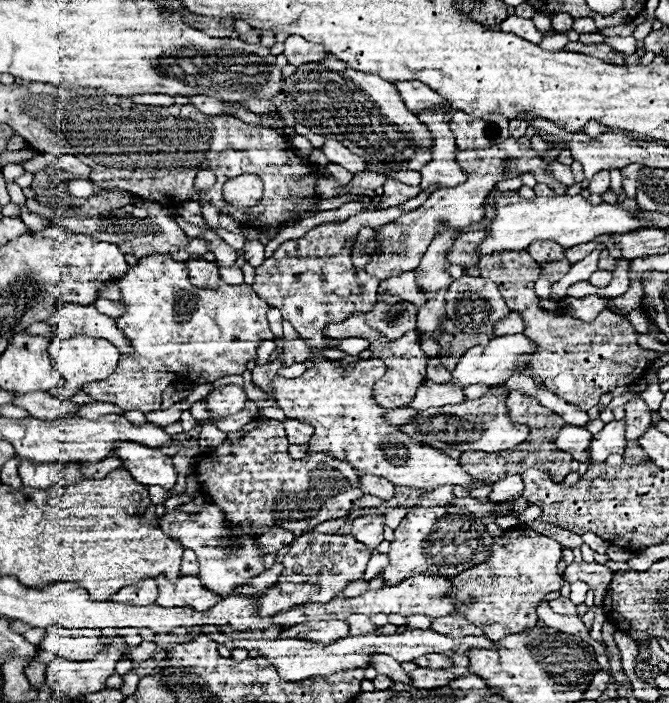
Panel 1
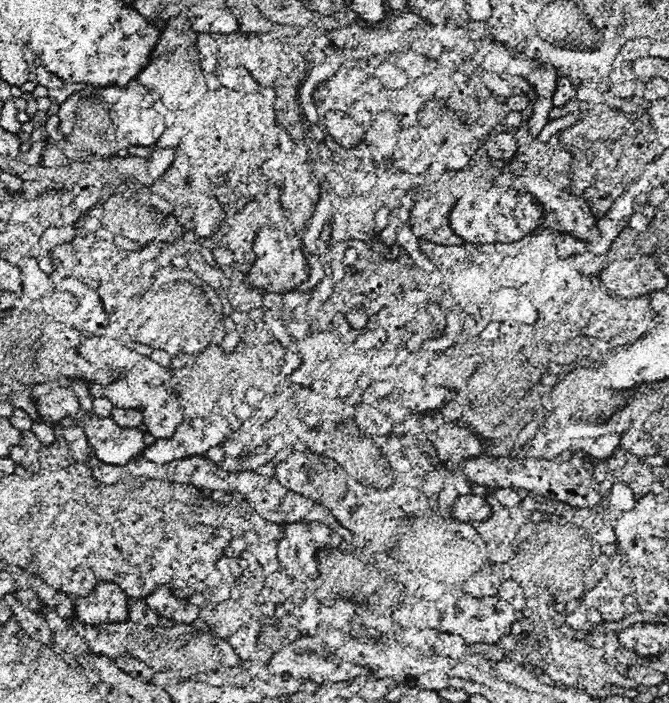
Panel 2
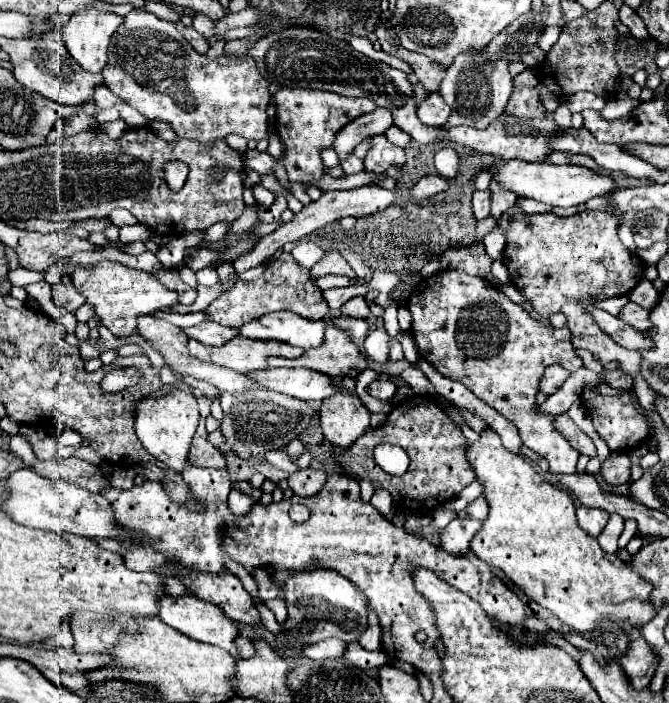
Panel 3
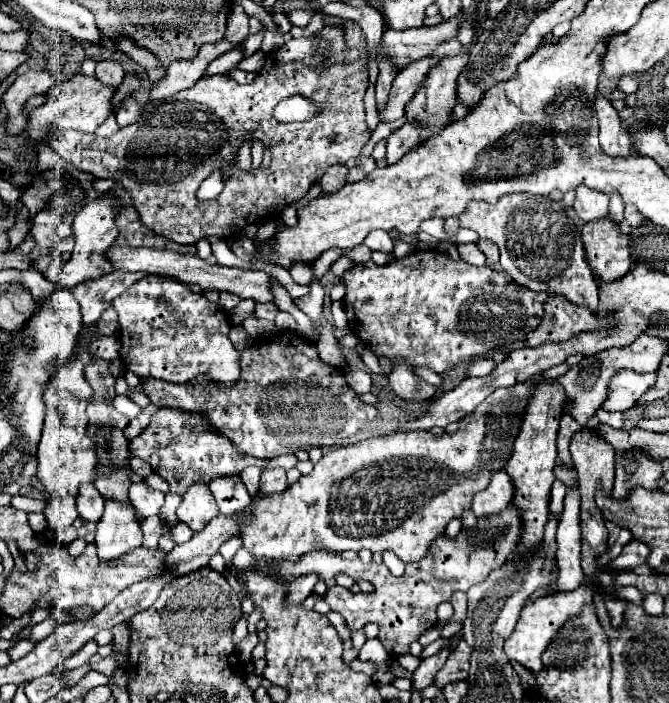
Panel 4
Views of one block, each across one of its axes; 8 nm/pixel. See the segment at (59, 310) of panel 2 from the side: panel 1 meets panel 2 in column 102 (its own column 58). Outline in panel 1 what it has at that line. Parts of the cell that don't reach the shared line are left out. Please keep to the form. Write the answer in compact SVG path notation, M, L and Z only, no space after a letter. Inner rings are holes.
M60 304L48 324L54 328L56 336L68 338L68 336L100 336L120 348L120 354L132 354L132 344L128 344L128 338L124 332L116 328L116 322L98 312L92 304L80 306L80 304Z

